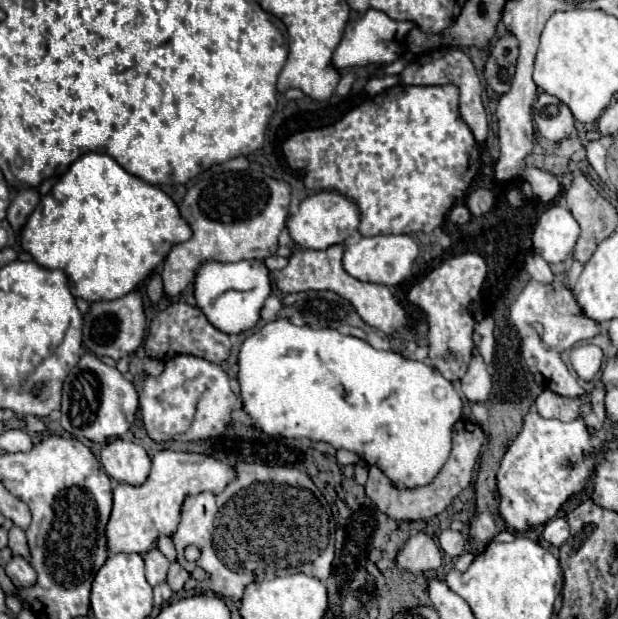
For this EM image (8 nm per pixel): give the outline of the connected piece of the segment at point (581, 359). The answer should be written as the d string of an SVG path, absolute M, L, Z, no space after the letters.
M580 345L570 353L570 361L580 379L592 381L602 367L602 349L596 345Z

